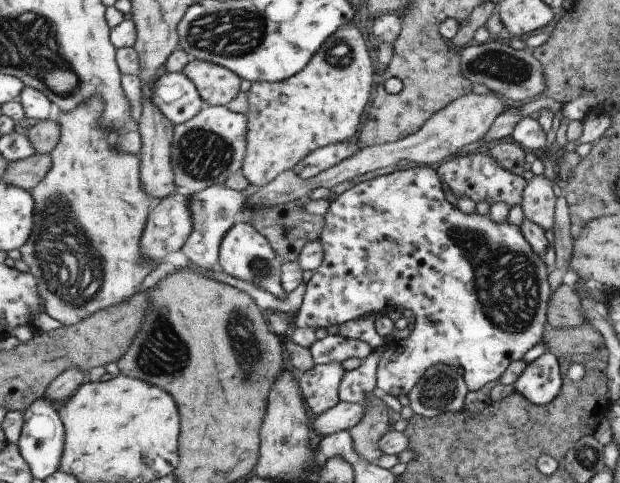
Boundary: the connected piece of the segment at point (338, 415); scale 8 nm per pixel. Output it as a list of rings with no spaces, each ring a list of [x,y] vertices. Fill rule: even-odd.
[[[345,403],[342,405],[331,408],[329,412],[321,416],[312,417],[313,430],[315,431],[316,438],[321,436],[327,437],[328,435],[342,432],[343,430],[353,429],[367,414],[365,410],[365,403]]]

